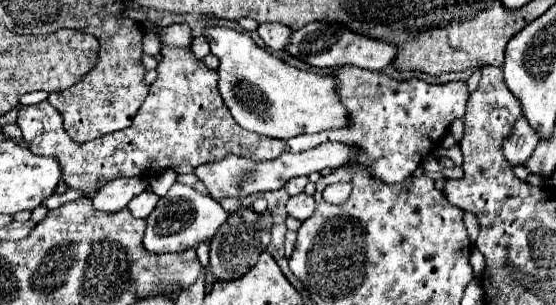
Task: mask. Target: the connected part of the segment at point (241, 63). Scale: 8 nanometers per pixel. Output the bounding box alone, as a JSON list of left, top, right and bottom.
[206,27,348,141]

